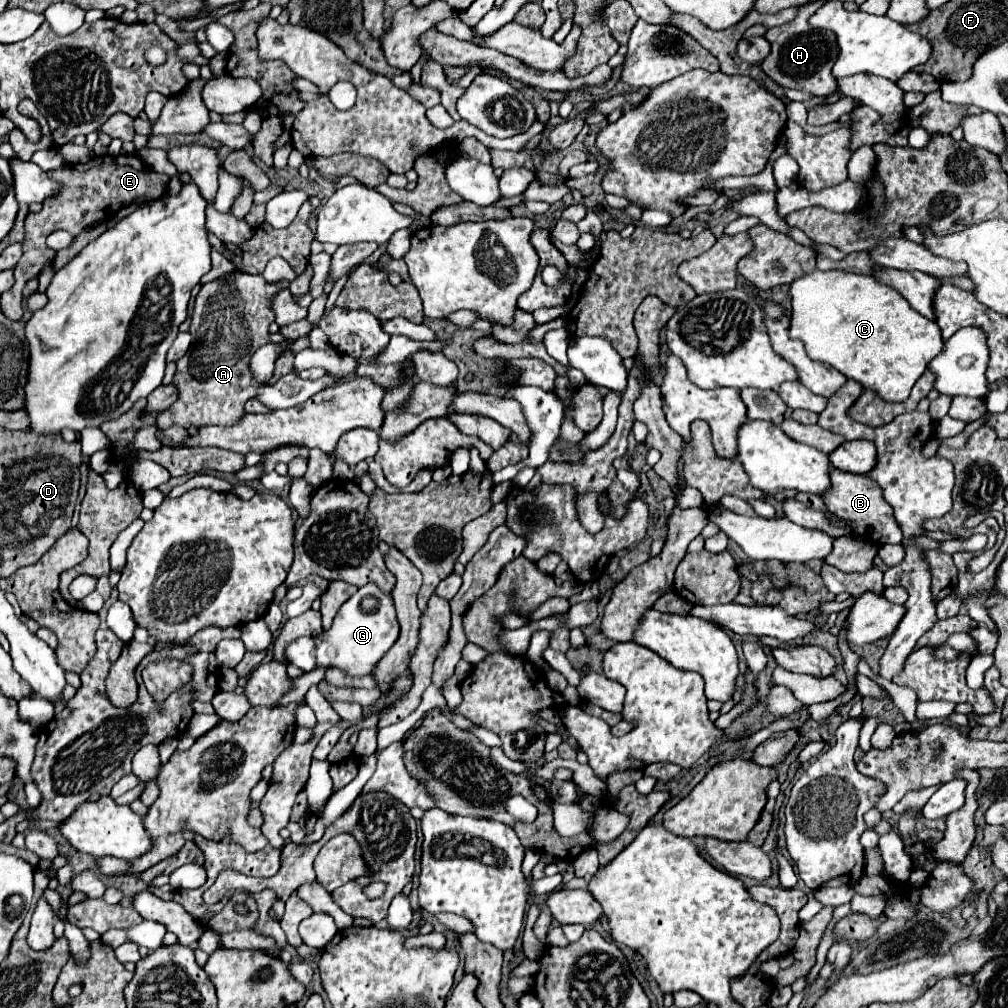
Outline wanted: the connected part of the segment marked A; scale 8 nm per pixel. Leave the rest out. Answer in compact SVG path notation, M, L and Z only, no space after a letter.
M231 272L219 280L203 284L203 288L195 298L191 326L189 326L193 342L191 348L185 352L185 356L177 360L177 372L173 378L173 382L179 386L179 398L171 408L157 414L157 428L165 430L175 424L183 428L191 428L191 426L201 428L211 424L231 426L245 414L243 406L249 398L255 396L255 386L259 386L251 378L247 370L247 362L255 348L263 346L263 342L269 342L269 324L275 320L273 312L269 310L269 300L279 288L287 288L287 284L289 282L269 284L263 280L263 276L253 276L245 272Z

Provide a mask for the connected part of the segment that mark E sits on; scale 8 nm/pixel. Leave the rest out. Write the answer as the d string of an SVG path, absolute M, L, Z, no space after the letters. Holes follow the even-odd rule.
M119 154L115 156L95 156L87 164L75 164L75 166L65 166L57 176L53 176L55 182L63 184L63 188L51 196L45 198L41 212L29 214L25 218L25 238L23 238L23 256L15 266L15 284L11 290L1 294L1 310L7 318L19 320L23 316L21 310L21 298L23 298L23 288L27 280L35 278L39 270L43 268L45 262L53 260L55 250L49 250L45 246L47 234L53 230L67 230L69 234L79 234L83 228L89 224L107 218L107 214L115 214L119 208L129 206L129 204L145 204L151 198L163 196L167 192L169 176L163 172L155 172L147 168L135 154ZM65 170L65 174L63 174Z

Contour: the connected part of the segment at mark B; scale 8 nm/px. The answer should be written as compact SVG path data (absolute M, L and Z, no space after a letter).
M831 468L829 474L831 474L831 488L827 492L823 492L821 498L823 498L825 506L837 518L847 520L855 534L865 536L875 544L901 544L903 532L893 518L891 506L887 502L883 502L881 490L879 490L879 486L875 486L875 482L871 482L871 478L867 478L863 474L841 472L837 468Z

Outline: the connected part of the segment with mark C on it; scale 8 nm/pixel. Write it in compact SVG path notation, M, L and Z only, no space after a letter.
M813 270L791 284L791 306L789 336L805 344L809 358L831 364L847 378L859 382L865 390L873 390L885 402L905 402L915 380L945 348L937 322L911 310L895 288L879 284L871 276L841 270Z

